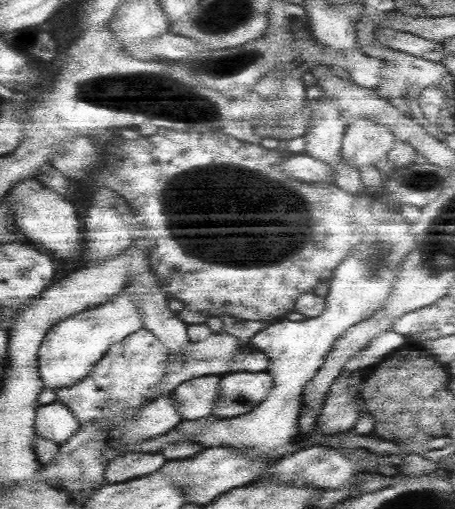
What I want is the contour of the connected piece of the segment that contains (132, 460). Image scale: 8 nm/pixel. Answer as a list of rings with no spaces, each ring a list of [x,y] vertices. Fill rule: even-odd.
[[[127,453],[115,457],[104,469],[104,482],[126,482],[160,471],[166,459],[160,453]]]

